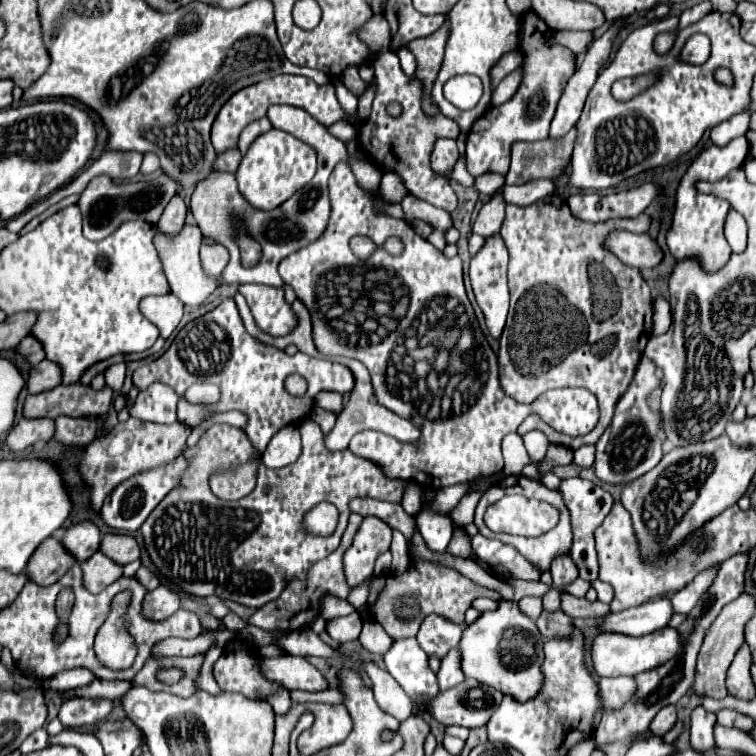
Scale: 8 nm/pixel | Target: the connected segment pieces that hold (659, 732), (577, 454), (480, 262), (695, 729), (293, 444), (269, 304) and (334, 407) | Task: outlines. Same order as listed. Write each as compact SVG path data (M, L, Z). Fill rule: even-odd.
M676 706L662 708L662 712L658 712L658 714L656 714L656 718L654 718L654 720L652 720L652 724L650 724L652 734L662 738L666 732L670 732L670 730L674 728L676 718L678 718L678 714L676 714Z
M582 446L578 450L574 450L574 462L582 468L592 468L594 466L594 446Z
M500 234L486 238L484 248L470 262L470 282L474 288L474 296L478 300L478 306L484 312L486 326L488 326L492 338L500 338L504 324L506 324L506 316L508 316L510 296L508 296L508 284L506 284L506 264L508 264L508 250L506 250Z
M702 706L692 712L690 734L692 734L694 750L706 752L706 750L714 748L714 736L712 736L714 722L716 722L716 716L712 712L706 712Z
M290 424L288 428L280 430L268 444L262 462L266 468L282 468L290 462L295 462L302 450L301 435L297 426Z
M242 284L238 291L246 298L256 324L264 332L272 336L284 336L296 326L296 316L290 304L284 302L282 288L261 284Z
M320 392L316 396L316 406L322 410L330 410L334 414L340 414L342 410L342 394L338 392Z

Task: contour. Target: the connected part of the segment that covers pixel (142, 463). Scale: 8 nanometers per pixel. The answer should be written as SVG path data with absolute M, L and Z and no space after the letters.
M130 418L128 422L118 422L104 438L90 442L84 448L82 460L78 464L80 478L90 488L90 508L94 512L100 512L104 498L120 482L132 478L138 472L146 472L176 460L184 450L188 434L190 434L188 426L178 426L178 422L174 422L172 426L160 426L160 424L152 424L152 422L148 424L136 418Z

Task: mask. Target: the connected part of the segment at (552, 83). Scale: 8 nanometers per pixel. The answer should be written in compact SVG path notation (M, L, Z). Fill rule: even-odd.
M532 10L524 14L522 18L522 50L526 54L524 78L518 92L508 102L492 110L486 110L486 114L482 116L482 122L474 122L468 134L468 146L466 146L466 170L474 178L486 172L496 172L506 176L510 168L510 148L514 142L520 142L520 140L534 142L534 140L548 138L550 122L554 118L560 94L568 78L576 70L572 62L572 52L564 46L550 46L548 44L550 36L552 36L552 30L544 26L542 18L538 18Z

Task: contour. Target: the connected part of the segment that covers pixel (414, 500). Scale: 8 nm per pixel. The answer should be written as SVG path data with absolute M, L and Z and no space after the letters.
M408 484L404 494L402 494L402 508L406 510L406 514L416 516L422 510L422 492L416 484Z

